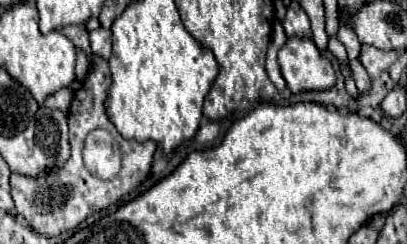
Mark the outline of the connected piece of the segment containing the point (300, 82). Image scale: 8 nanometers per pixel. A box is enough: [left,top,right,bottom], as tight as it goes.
[277,37,337,93]

